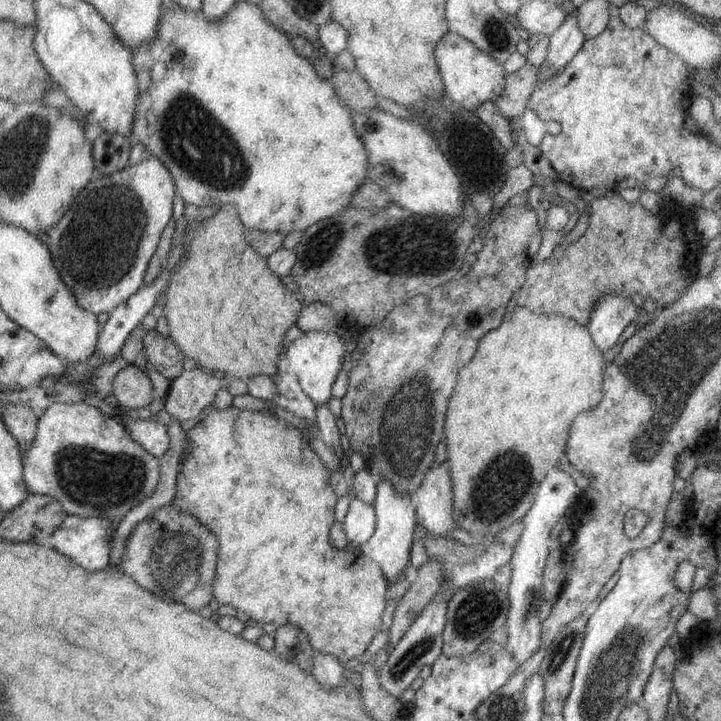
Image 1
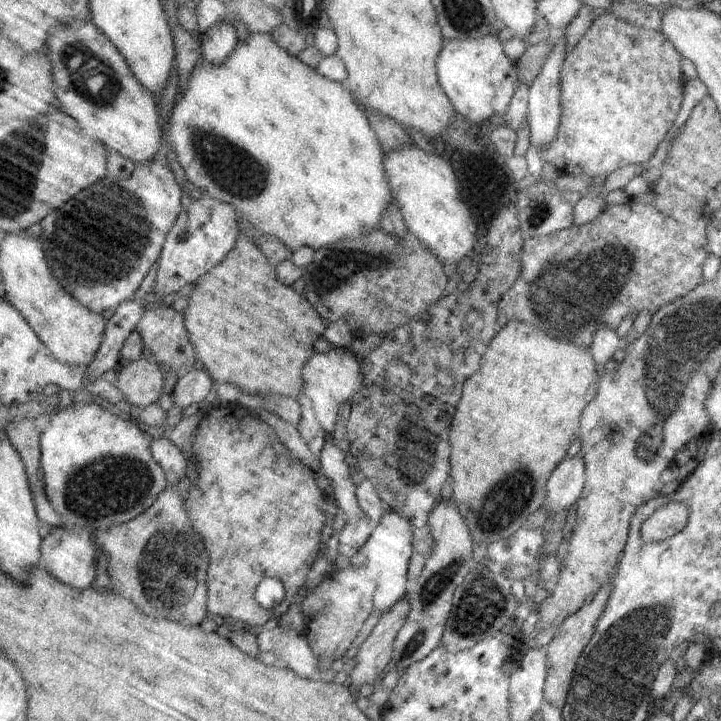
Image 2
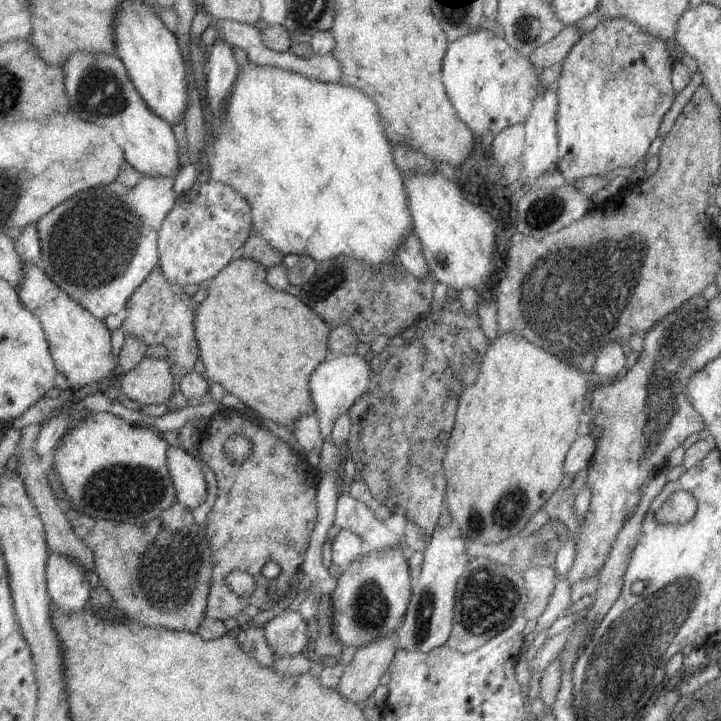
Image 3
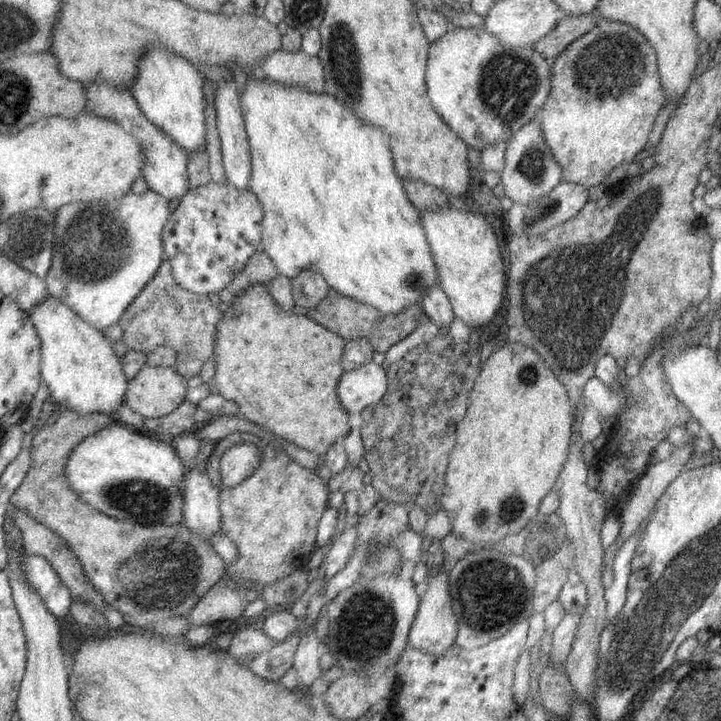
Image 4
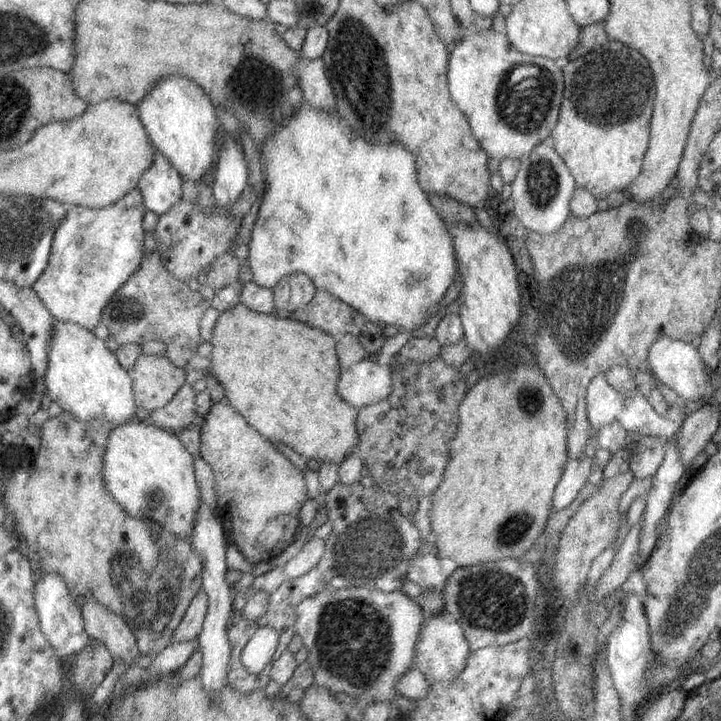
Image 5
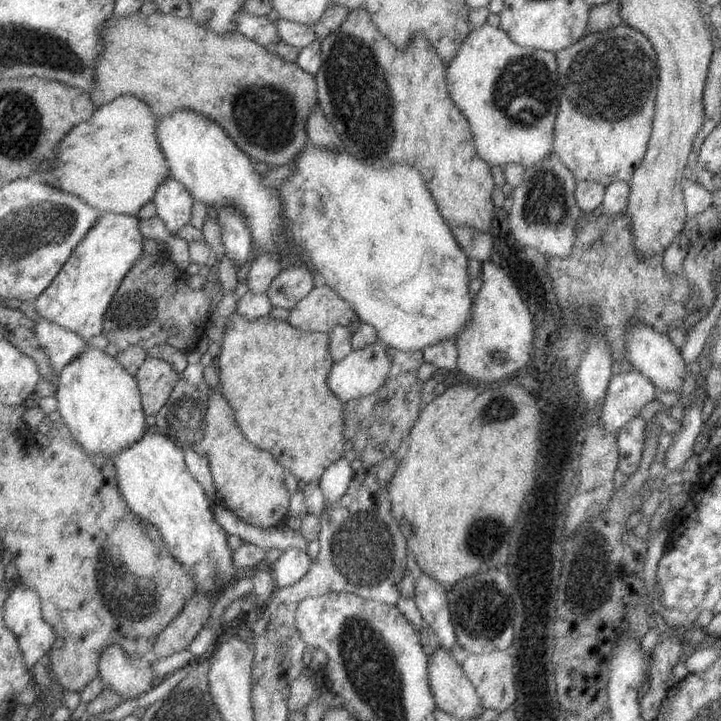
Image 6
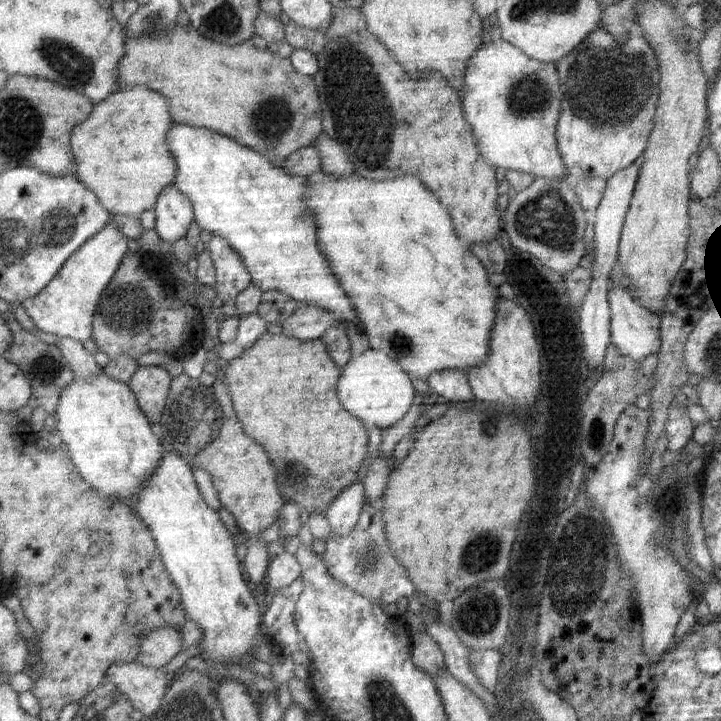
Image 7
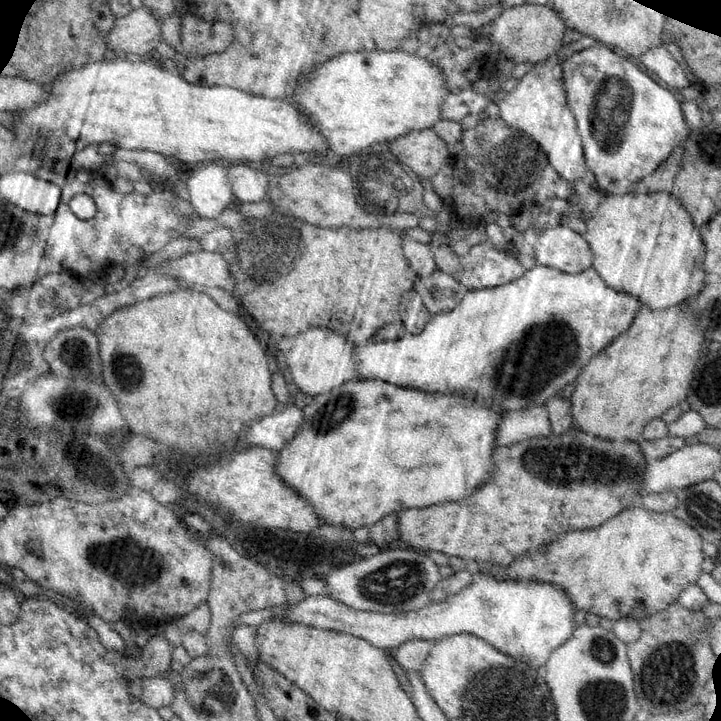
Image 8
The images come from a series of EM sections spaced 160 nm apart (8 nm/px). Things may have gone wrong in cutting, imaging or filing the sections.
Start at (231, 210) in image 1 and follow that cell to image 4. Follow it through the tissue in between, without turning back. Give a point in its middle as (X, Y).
(283, 367)

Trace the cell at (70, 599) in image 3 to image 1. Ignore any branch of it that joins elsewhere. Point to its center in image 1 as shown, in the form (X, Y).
(86, 540)

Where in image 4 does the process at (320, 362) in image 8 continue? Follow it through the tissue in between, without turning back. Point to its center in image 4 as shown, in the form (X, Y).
(360, 387)

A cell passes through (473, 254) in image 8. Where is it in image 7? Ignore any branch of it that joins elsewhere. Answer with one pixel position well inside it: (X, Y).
(232, 278)

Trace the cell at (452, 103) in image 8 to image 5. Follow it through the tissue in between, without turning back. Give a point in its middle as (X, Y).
(27, 309)

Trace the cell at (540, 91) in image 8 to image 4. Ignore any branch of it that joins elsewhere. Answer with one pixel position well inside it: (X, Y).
(104, 252)

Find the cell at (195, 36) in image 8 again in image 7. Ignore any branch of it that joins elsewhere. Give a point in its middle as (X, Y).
(160, 645)

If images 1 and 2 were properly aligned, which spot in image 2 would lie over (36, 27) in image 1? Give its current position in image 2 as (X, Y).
(32, 40)

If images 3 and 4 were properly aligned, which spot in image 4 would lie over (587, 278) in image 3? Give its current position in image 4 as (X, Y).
(579, 276)

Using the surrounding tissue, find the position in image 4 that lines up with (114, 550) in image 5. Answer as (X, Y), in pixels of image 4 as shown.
(97, 544)

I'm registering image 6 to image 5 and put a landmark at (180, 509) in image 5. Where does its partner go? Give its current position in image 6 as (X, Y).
(177, 510)

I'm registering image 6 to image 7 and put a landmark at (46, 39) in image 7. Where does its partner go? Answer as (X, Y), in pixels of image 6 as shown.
(43, 47)

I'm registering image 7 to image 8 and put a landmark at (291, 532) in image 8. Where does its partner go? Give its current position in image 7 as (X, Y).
(545, 350)

